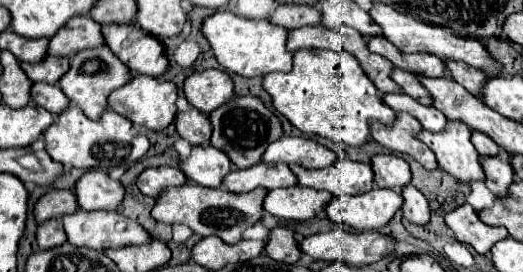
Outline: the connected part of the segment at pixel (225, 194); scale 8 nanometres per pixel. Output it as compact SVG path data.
M183 185L167 189L155 203L151 217L161 223L183 223L193 233L201 237L221 237L225 243L239 243L243 239L243 231L263 217L263 199L267 191L257 187L249 193L231 193L227 189L209 189L201 185Z

